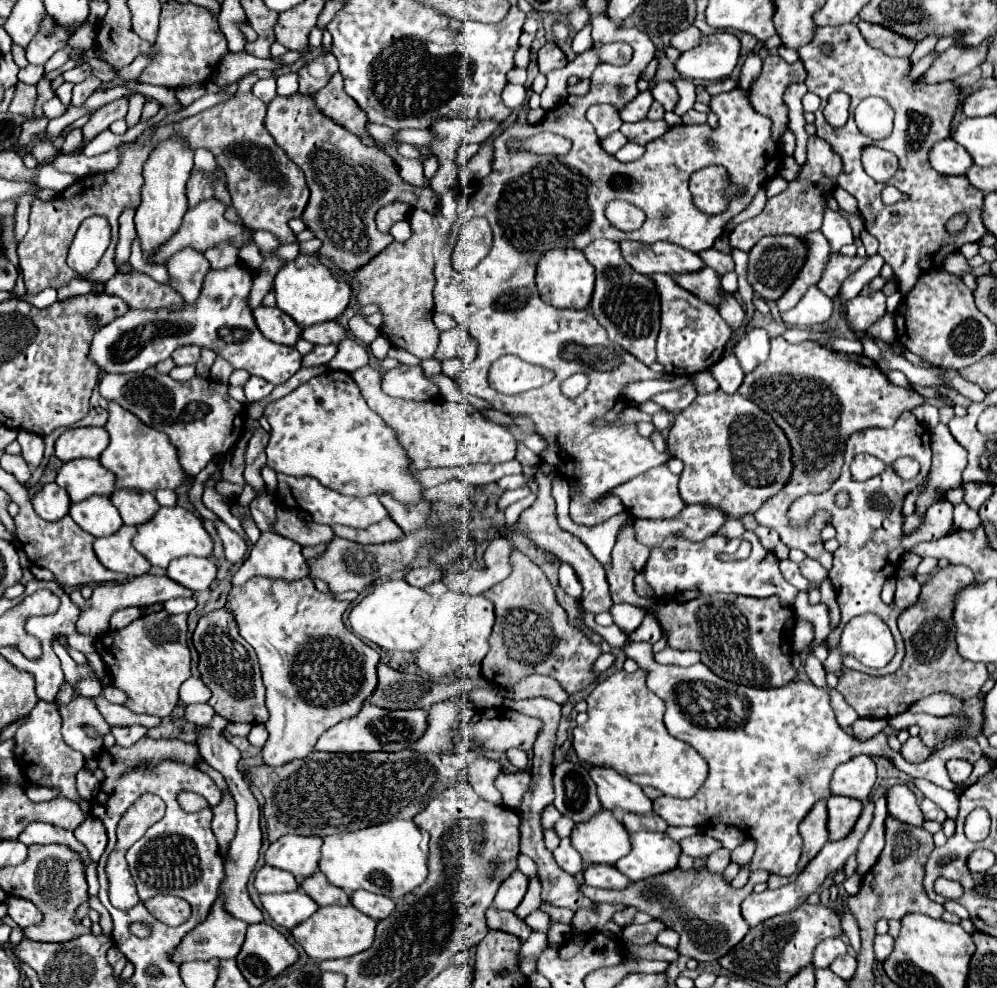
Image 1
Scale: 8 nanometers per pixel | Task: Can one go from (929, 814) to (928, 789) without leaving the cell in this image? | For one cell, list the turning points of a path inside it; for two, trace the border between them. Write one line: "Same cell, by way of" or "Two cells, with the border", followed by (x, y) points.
Two cells, with the border (925, 799), (930, 799), (932, 800), (932, 802), (935, 802), (947, 814), (947, 817)

